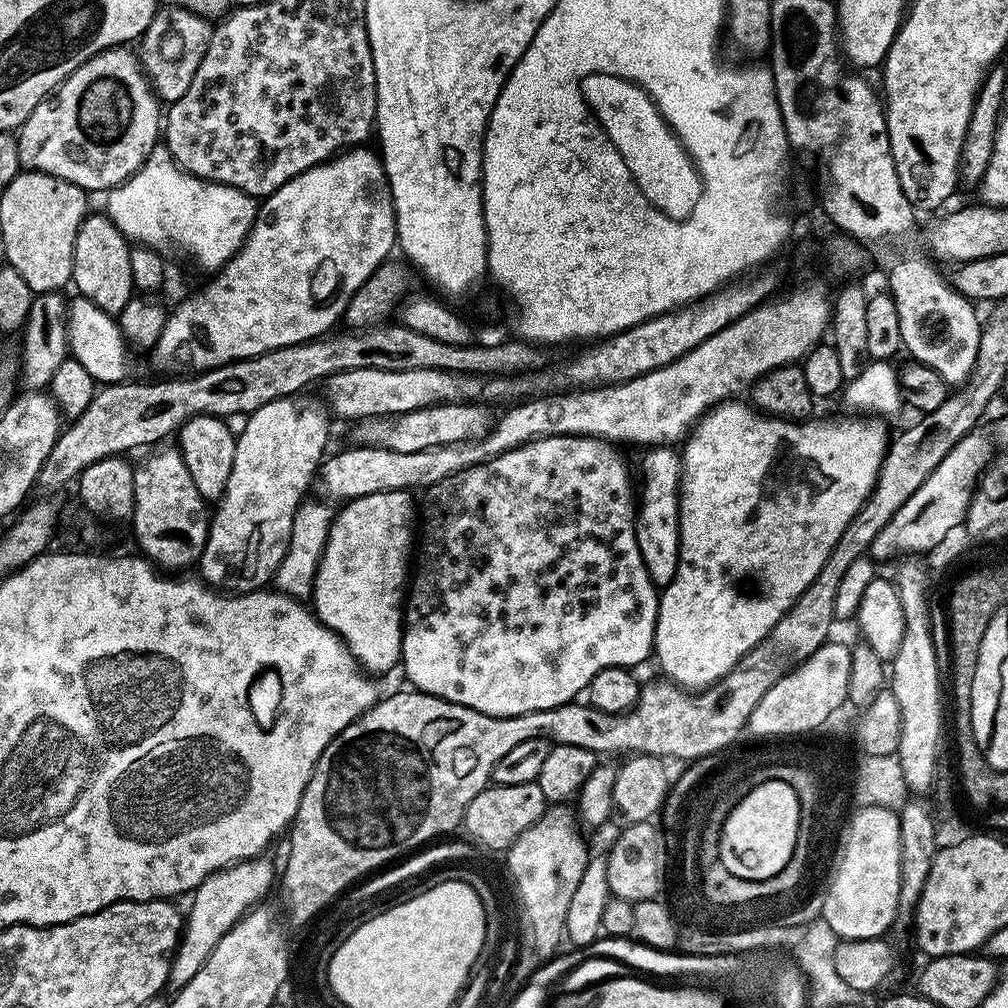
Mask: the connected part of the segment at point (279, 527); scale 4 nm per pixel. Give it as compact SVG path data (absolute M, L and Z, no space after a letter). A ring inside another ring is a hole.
M284 396L278 400L270 401L251 412L243 422L244 429L238 432L236 436L236 449L234 450L234 470L230 470L230 478L226 482L226 490L223 496L220 497L215 505L214 511L210 516L208 526L208 537L206 538L206 546L202 550L198 561L199 579L203 580L210 588L219 590L224 594L239 594L241 592L259 592L265 586L273 583L278 566L282 562L282 558L288 553L290 546L290 534L294 530L294 514L297 508L300 507L302 501L309 495L310 487L313 485L314 477L317 474L317 469L325 459L326 452L324 447L328 444L328 420L330 421L329 413L326 411L323 403L315 404L312 400L300 400L302 398L293 398Z

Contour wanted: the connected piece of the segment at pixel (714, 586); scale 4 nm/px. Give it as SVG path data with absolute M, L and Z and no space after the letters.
M733 398L717 404L710 409L692 429L687 440L682 444L680 457L680 561L678 570L669 584L663 585L658 599L660 605L656 611L656 647L655 659L660 659L660 668L665 677L673 684L685 690L703 690L719 684L721 678L738 667L740 659L761 642L769 639L772 627L788 613L790 606L818 578L818 570L826 566L830 550L842 538L842 530L850 526L854 514L862 508L866 498L872 492L880 473L884 456L888 453L890 431L887 423L877 422L872 418L848 418L852 420L820 420L809 418L803 422L780 420L757 410L751 403L739 404Z

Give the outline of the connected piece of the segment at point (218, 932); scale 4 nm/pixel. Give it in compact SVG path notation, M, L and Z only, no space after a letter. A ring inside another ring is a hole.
M261 854L255 860L241 860L220 872L210 874L191 893L192 905L186 908L186 921L182 928L181 940L173 956L171 972L168 975L169 989L177 992L182 986L194 978L198 970L205 964L206 958L213 953L215 946L222 940L244 915L257 907L260 900L272 888L272 879L277 879L278 872L272 869L267 855Z

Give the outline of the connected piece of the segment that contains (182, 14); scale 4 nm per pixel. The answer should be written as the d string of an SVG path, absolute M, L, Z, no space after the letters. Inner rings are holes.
M167 6L157 8L150 26L138 41L138 55L144 75L161 101L177 100L186 94L186 90L190 90L190 82L194 82L194 70L198 70L210 46L212 30L213 25L209 21L203 20L198 14L190 14L190 10Z

